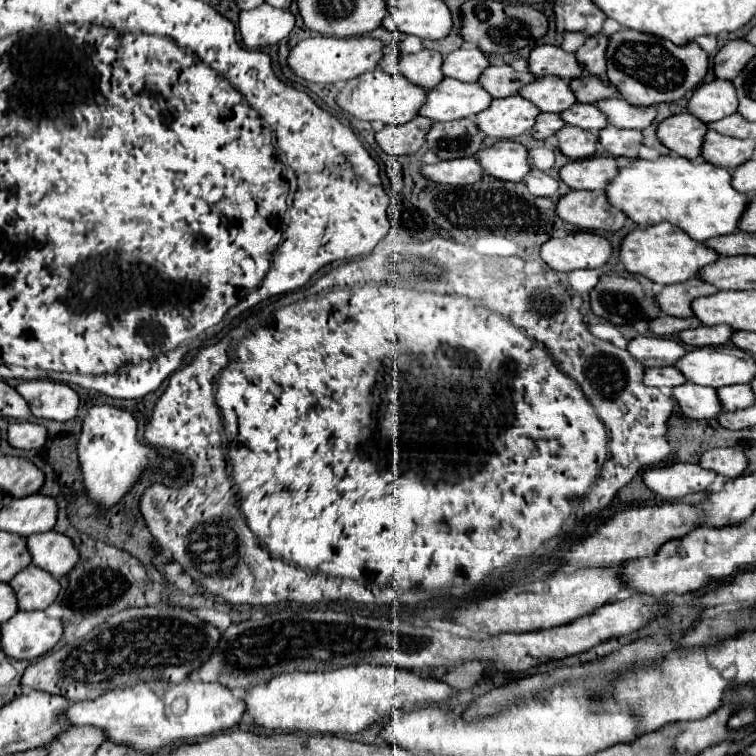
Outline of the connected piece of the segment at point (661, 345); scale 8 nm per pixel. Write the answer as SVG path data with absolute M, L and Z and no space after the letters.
M637 336L627 344L627 350L645 366L645 368L661 368L673 366L677 358L685 356L685 348L663 336Z

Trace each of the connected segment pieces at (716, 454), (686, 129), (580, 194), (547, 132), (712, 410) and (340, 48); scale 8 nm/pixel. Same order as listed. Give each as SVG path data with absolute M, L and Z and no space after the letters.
M731 446L731 448L713 448L707 450L701 456L699 462L703 468L715 470L717 474L725 476L725 478L739 478L747 466L749 466L749 458L745 456L741 446Z
M675 114L663 120L657 128L659 140L683 158L697 160L705 140L707 124L693 114Z
M571 190L559 200L557 214L581 230L617 232L627 222L621 210L613 210L613 206L605 202L605 192L597 194L593 190Z
M539 114L537 122L533 126L533 136L539 140L545 140L549 136L555 134L555 130L561 130L565 126L565 122L561 122L559 114Z
M681 384L671 390L671 398L679 404L681 412L687 418L703 420L703 418L717 418L721 414L721 400L717 398L717 390L697 384Z
M313 36L301 40L289 54L289 68L309 80L319 84L335 84L343 80L357 78L369 70L375 70L379 62L385 58L385 42L371 36L351 36L351 38L335 38L335 36Z

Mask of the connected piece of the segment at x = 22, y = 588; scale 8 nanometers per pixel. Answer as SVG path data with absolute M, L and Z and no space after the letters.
M33 564L21 570L9 584L17 594L21 610L45 610L49 604L55 602L61 590L57 578Z

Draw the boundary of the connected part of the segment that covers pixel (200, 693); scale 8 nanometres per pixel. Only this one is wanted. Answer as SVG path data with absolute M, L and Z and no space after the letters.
M187 678L179 684L161 680L139 682L133 688L117 688L89 702L75 702L67 710L71 724L99 726L109 740L129 744L149 754L183 738L201 738L229 730L241 722L243 714L243 696L235 696L233 690L227 690L227 686L219 682L201 682L197 678Z

